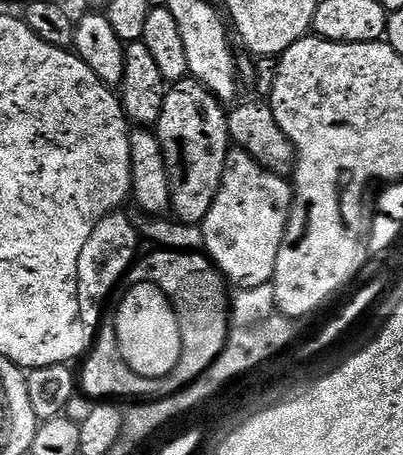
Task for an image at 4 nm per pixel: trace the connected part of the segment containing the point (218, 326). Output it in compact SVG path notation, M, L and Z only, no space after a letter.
M156 248L148 257L140 256L127 270L125 281L128 286L156 285L166 297L171 298L171 306L183 331L181 359L169 375L156 382L156 390L168 397L191 381L195 381L221 355L227 342L227 334L232 328L232 310L229 308L228 282L219 268L211 262L206 252L183 252L181 250Z

